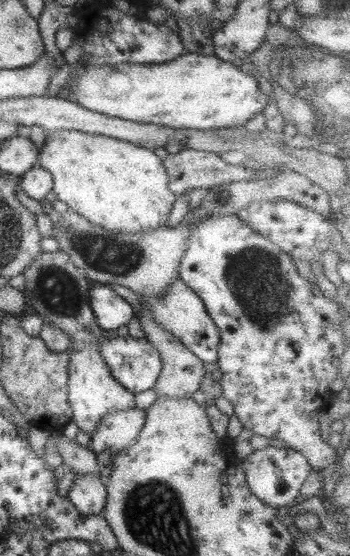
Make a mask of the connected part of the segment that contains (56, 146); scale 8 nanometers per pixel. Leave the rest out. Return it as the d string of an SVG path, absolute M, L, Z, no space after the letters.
M52 130L38 153L39 165L53 176L53 192L91 223L108 231L143 232L167 226L178 195L169 188L162 158L131 142L79 131Z

